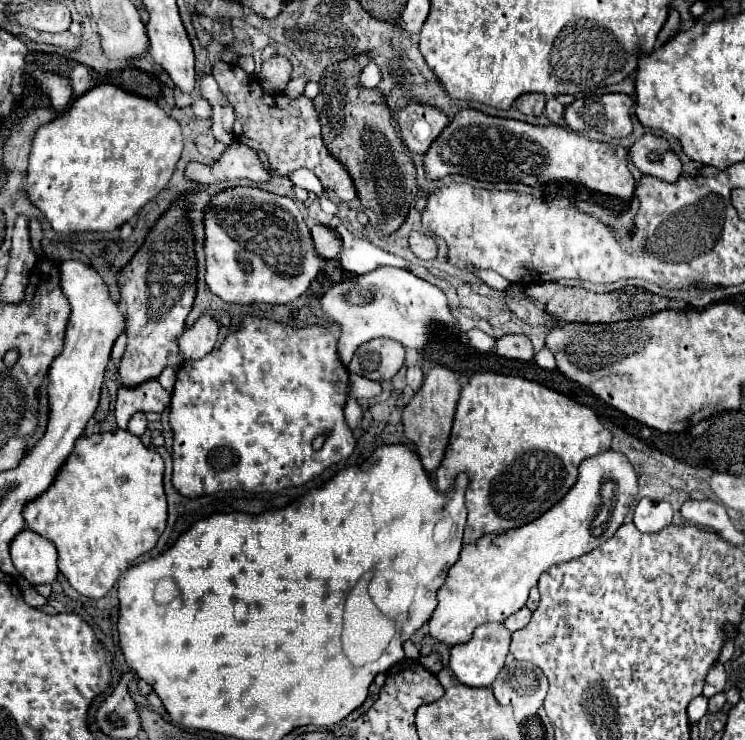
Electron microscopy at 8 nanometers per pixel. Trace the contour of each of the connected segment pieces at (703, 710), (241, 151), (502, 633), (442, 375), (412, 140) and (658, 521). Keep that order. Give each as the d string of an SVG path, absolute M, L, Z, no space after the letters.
M697 696L697 698L693 698L691 700L691 704L689 704L689 708L687 708L687 712L689 712L689 720L693 722L693 724L697 724L705 714L707 714L707 696Z
M231 142L221 158L207 166L201 162L189 162L185 166L185 178L189 182L197 182L203 186L223 182L223 180L251 180L257 184L265 184L271 178L271 172L263 166L257 152L241 142Z
M481 624L467 644L451 648L449 668L453 670L457 680L465 686L473 688L491 686L505 664L505 658L509 654L509 642L511 642L511 632L503 624Z
M435 366L425 374L423 386L417 390L417 394L411 398L411 402L403 408L403 428L405 436L417 444L417 454L421 456L423 468L427 472L437 470L437 466L443 460L447 442L449 442L449 432L453 426L453 416L455 416L455 406L459 400L459 374L445 368L445 366Z
M409 102L409 106L397 112L401 140L415 154L425 154L447 122L449 118L441 110L425 102Z
M641 498L635 506L635 518L633 524L641 530L641 532L659 532L661 528L671 524L673 518L673 508L669 502L661 500L655 502L651 498Z

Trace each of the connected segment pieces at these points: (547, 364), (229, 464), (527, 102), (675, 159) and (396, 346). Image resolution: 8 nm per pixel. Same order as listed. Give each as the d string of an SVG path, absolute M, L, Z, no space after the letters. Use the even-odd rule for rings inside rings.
M541 348L539 354L535 356L535 362L537 362L541 368L545 368L545 370L553 370L553 368L555 368L555 358L553 358L553 354L551 354L549 348Z
M247 316L243 320L243 326L237 332L231 332L217 350L209 352L205 358L199 358L199 360L185 360L177 370L177 382L175 382L175 390L171 396L171 412L169 412L169 424L173 430L173 454L171 454L173 456L173 476L171 476L173 486L183 496L189 496L189 498L213 494L219 490L235 490L239 486L243 490L251 490L251 492L279 492L289 486L301 486L301 484L309 482L313 476L319 476L327 466L347 460L355 448L355 438L353 438L353 434L345 422L345 414L343 414L343 406L347 400L349 372L339 362L339 356L335 356L335 352L337 352L335 348L337 348L337 340L323 326L309 326L309 328L295 330L291 326L285 326L285 324L279 324L273 320ZM317 436L325 436L325 444L321 450L313 450L313 446L311 446L311 442Z
M523 94L521 98L517 98L515 108L523 114L541 116L545 110L545 102L547 102L547 98L543 94Z
M655 134L641 136L631 146L631 158L633 158L633 164L643 174L651 174L659 180L677 182L681 176L683 164L679 156L671 150L669 142L661 136L655 136Z
M369 340L355 350L349 372L365 376L369 380L391 380L403 366L403 356L405 348L395 340Z

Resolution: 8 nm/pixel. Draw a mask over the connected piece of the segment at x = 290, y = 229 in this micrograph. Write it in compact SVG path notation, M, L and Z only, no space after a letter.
M251 186L225 190L213 198L205 214L205 254L209 290L231 304L289 304L327 264L317 254L295 200Z

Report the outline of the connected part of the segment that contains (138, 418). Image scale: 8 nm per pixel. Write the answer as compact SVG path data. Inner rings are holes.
M135 412L133 416L131 416L131 420L129 420L129 432L131 434L135 434L135 436L141 436L143 432L145 432L145 428L147 428L147 418L145 418L145 412Z

